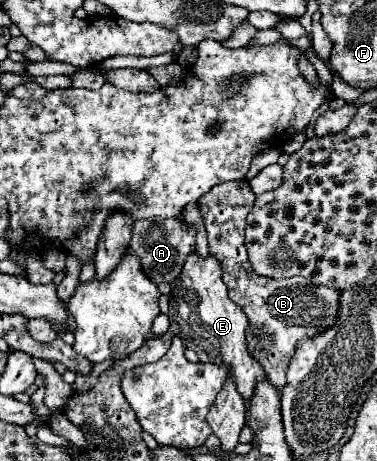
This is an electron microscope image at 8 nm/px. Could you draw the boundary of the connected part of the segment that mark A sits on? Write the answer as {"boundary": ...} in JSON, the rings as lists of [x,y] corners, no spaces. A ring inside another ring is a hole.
{"boundary":[[[179,218],[135,220],[133,222],[133,238],[131,238],[129,248],[139,258],[141,270],[145,272],[145,276],[151,282],[155,282],[155,284],[169,282],[171,284],[179,276],[185,258],[195,250],[195,228],[189,226],[189,232],[183,232]]]}

